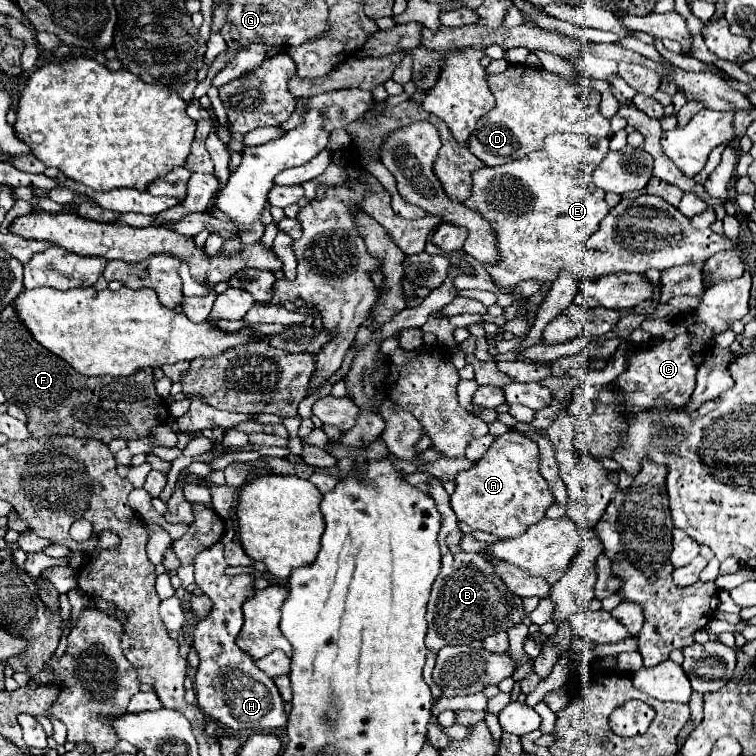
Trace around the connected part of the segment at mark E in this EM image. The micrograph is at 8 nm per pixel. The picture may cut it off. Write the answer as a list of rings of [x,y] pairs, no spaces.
[[[554,133],[544,139],[544,147],[540,151],[528,153],[526,157],[500,167],[482,167],[472,173],[472,195],[470,199],[466,199],[466,205],[482,213],[482,217],[490,221],[492,229],[498,235],[498,249],[502,253],[502,259],[496,267],[488,267],[486,271],[494,277],[500,289],[516,287],[526,279],[540,279],[544,283],[550,283],[558,277],[562,267],[570,273],[570,269],[580,263],[586,249],[586,237],[598,229],[600,221],[610,211],[605,201],[607,191],[598,189],[592,183],[594,169],[610,151],[608,145],[610,137],[596,139],[594,143],[584,135]]]

